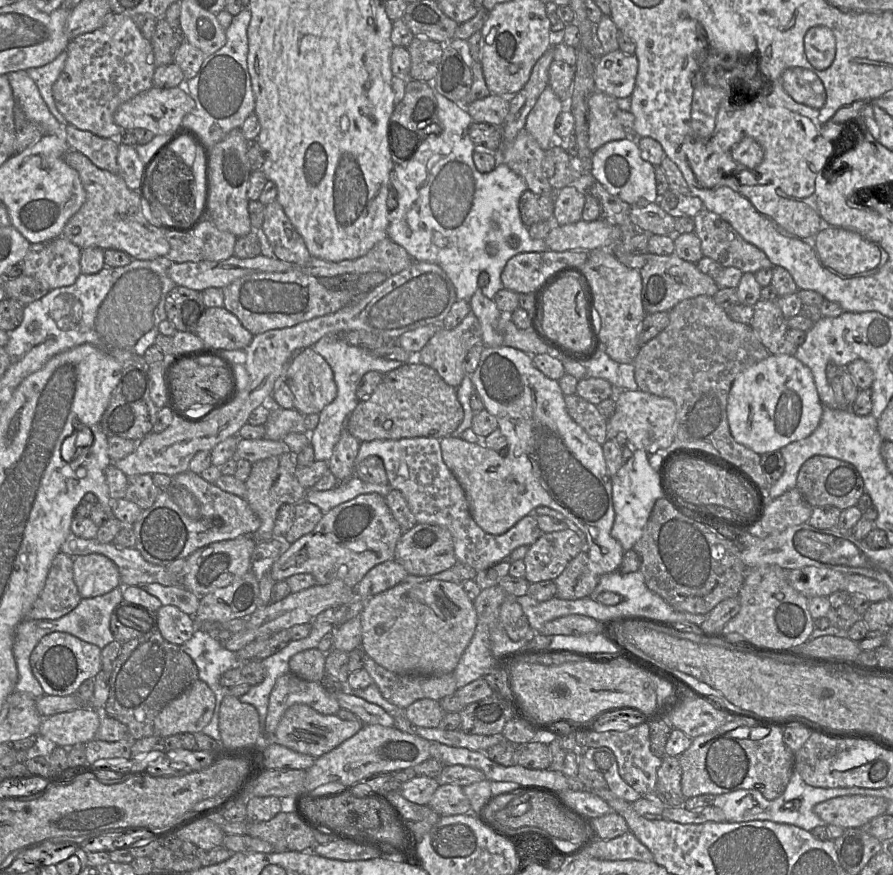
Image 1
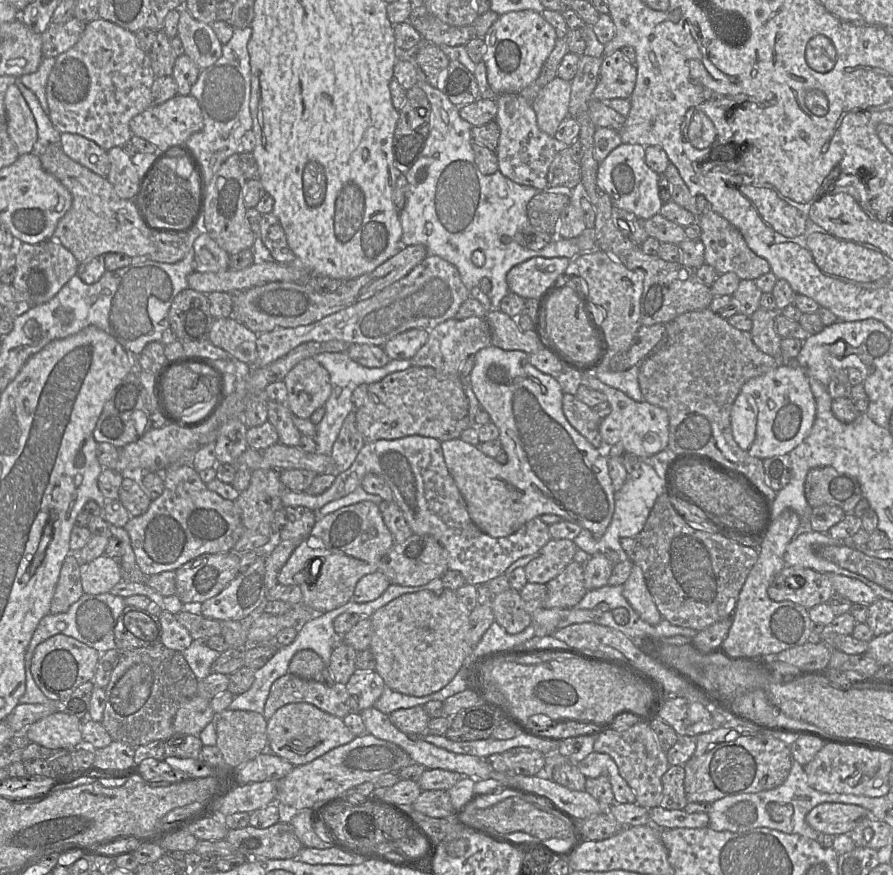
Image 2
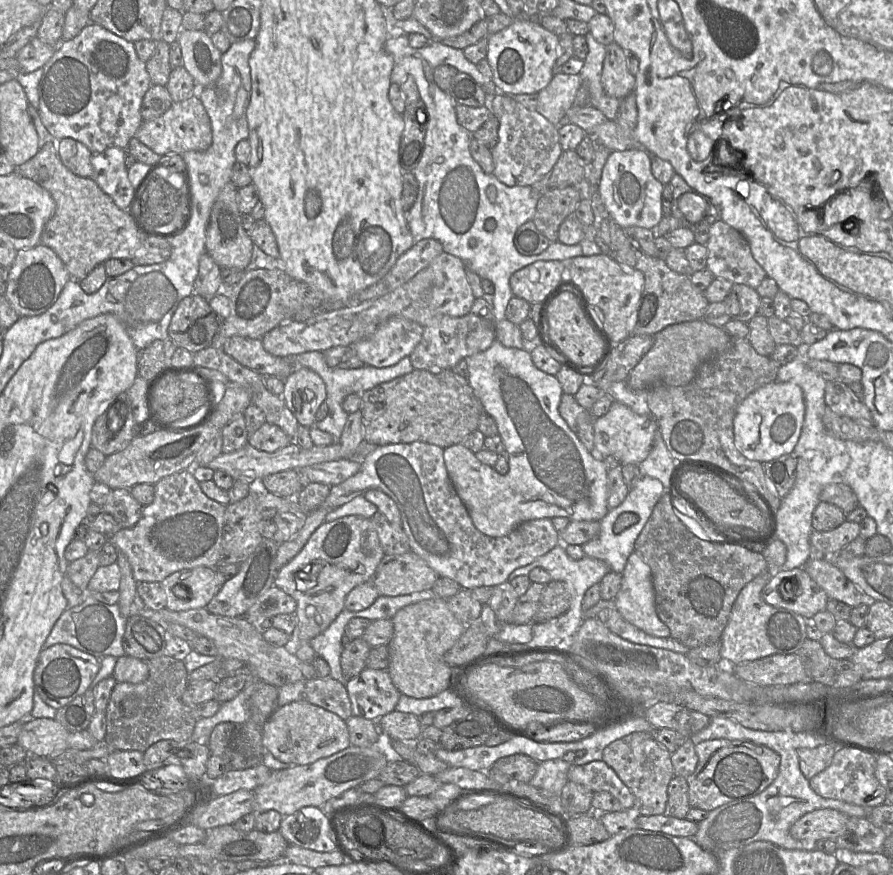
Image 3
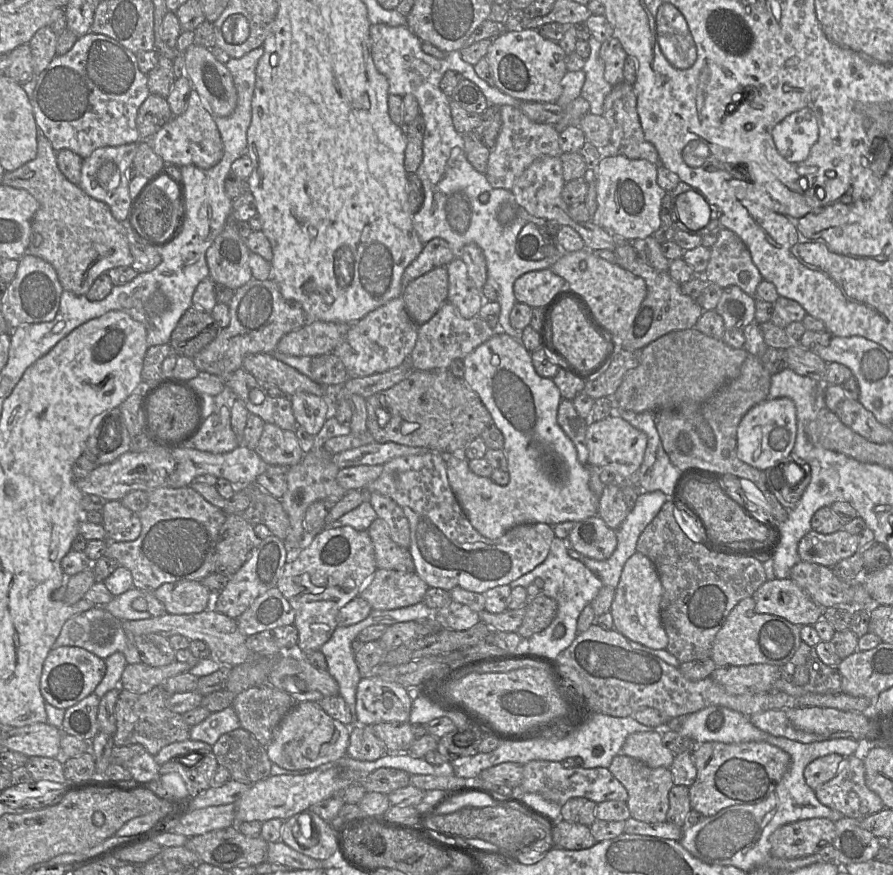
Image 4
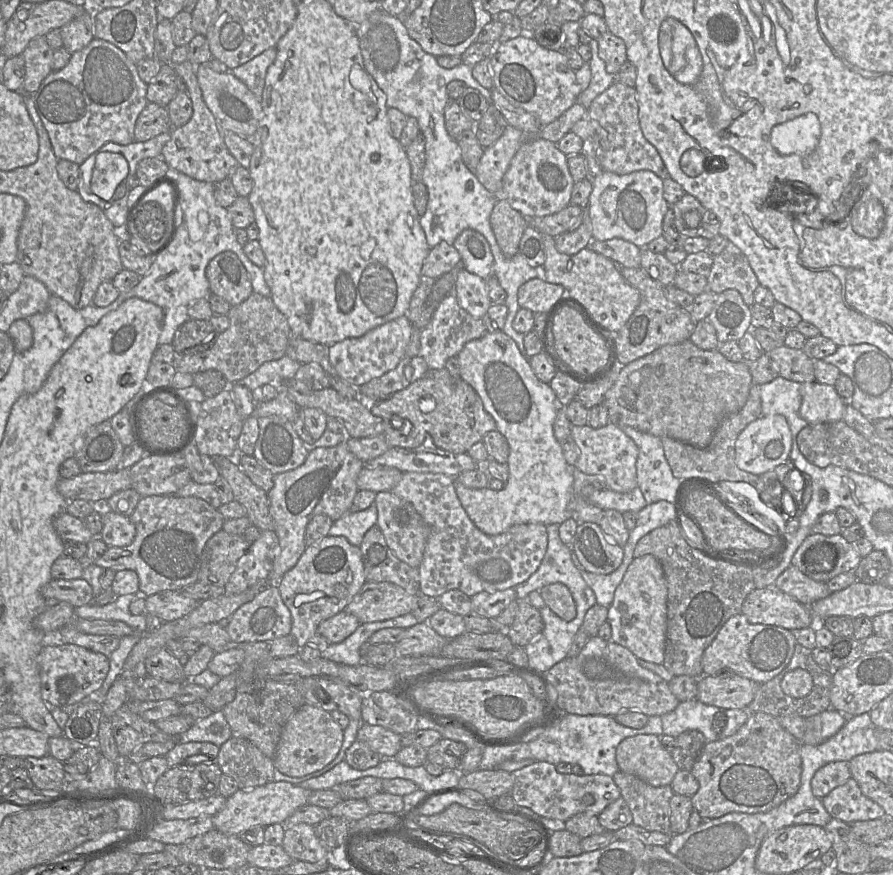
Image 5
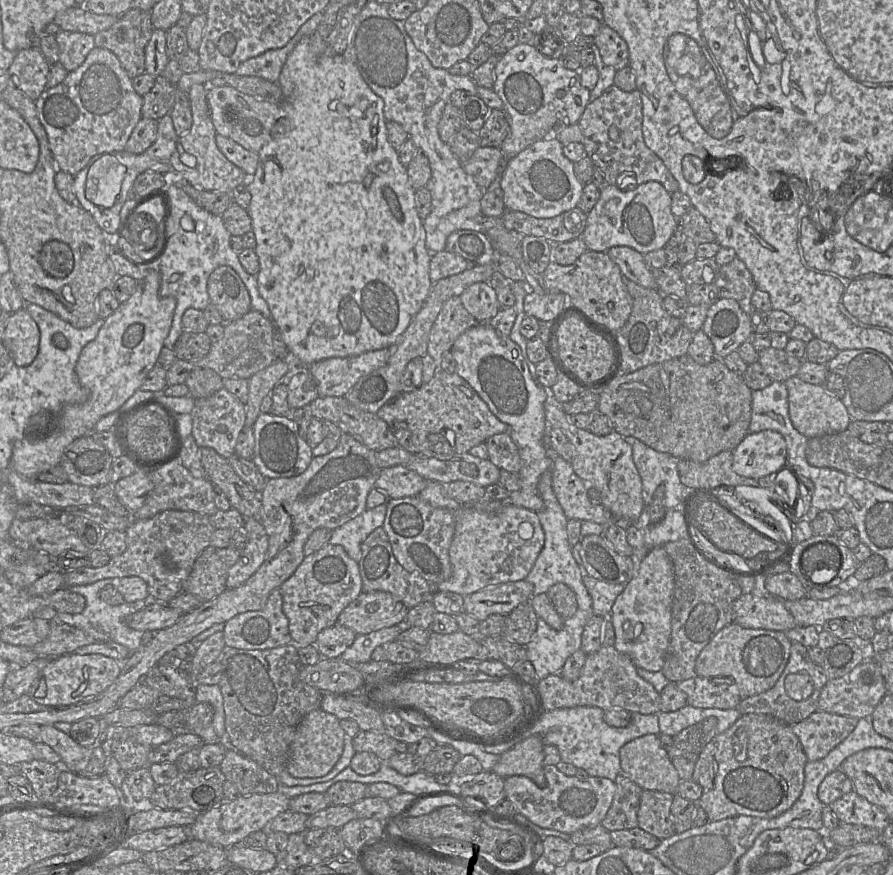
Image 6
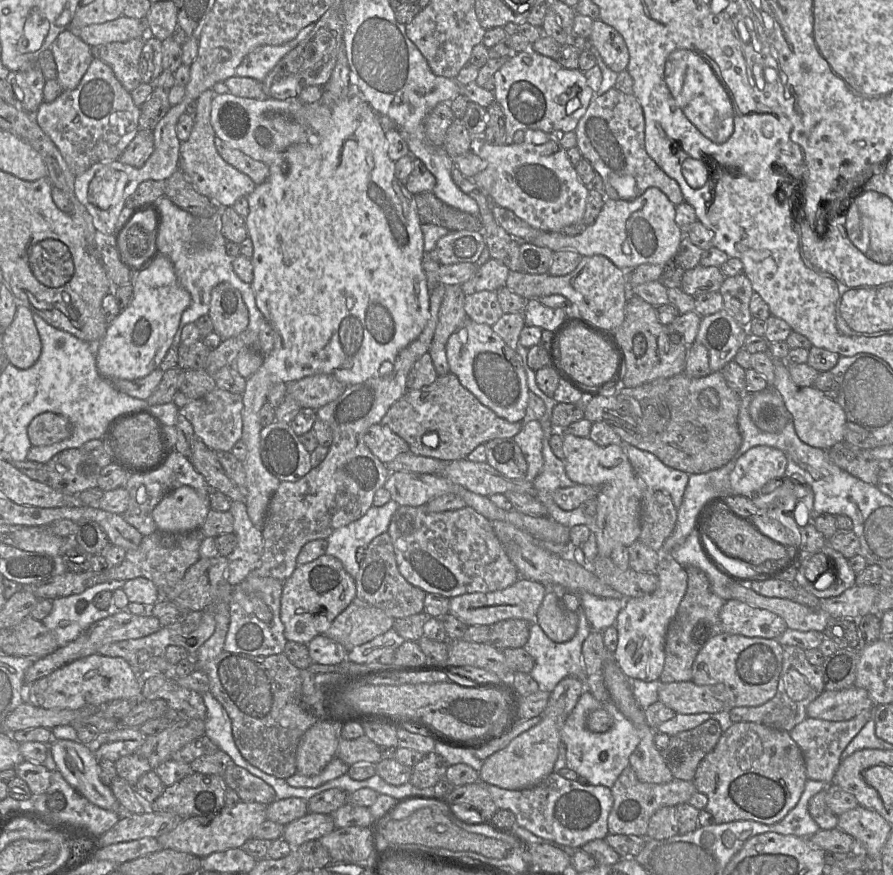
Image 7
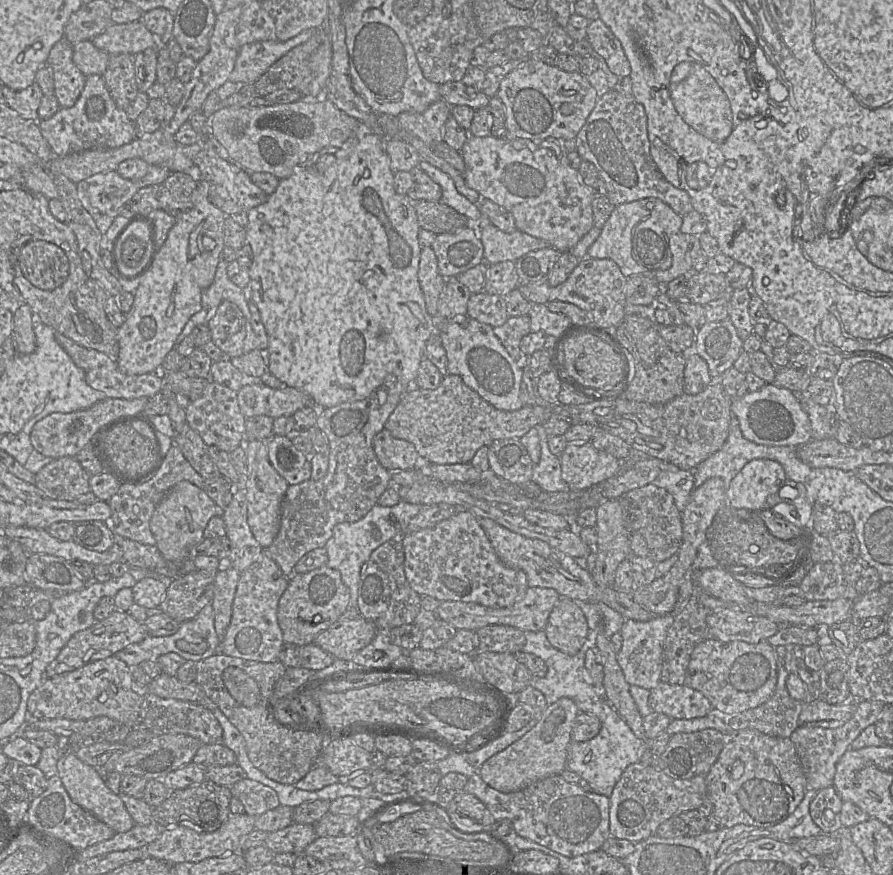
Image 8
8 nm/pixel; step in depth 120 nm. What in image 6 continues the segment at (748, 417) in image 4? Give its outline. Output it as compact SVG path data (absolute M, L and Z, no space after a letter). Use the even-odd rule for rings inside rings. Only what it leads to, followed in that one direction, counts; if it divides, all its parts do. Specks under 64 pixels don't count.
M774 430L748 433L733 450L733 470L743 477L760 479L786 466L787 444Z

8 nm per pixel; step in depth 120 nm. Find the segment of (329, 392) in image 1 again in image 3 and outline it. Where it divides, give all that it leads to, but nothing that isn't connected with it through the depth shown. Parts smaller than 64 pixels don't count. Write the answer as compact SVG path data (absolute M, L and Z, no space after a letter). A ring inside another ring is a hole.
M296 367L284 380L282 398L298 423L310 428L315 425L316 412L326 400L326 385L311 369Z

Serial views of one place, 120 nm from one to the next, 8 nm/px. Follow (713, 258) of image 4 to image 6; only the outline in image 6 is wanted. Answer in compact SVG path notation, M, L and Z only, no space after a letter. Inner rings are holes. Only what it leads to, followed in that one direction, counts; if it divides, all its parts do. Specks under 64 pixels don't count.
M736 257L728 264L721 266L714 285L720 298L736 300L745 313L751 314L751 298L756 284L751 272L741 259Z

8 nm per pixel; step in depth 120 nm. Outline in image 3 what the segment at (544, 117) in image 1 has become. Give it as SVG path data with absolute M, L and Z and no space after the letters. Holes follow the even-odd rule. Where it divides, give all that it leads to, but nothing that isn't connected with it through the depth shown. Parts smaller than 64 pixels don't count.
M555 72L550 83L537 94L536 111L550 123L558 126L566 112L574 106L574 100L581 85L580 74Z

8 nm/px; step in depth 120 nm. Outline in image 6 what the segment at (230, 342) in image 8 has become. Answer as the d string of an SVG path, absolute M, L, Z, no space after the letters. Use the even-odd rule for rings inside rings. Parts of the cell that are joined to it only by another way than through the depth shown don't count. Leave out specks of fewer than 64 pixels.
M230 266L217 267L207 283L209 301L220 312L224 323L237 320L251 310L249 292Z

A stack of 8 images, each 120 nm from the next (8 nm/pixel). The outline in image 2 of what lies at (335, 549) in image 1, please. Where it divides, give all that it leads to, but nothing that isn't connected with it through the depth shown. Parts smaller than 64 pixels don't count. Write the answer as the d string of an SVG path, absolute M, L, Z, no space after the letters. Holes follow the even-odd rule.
M362 501L342 507L325 516L320 516L318 511L317 521L310 534L298 543L290 558L280 570L278 584L298 585L302 592L302 603L304 605L309 607L316 615L327 613L351 601L358 581L363 576L378 570L382 558L394 544L393 536L383 521L379 506L371 501ZM315 558L321 560L321 570L316 581L308 584L310 564Z

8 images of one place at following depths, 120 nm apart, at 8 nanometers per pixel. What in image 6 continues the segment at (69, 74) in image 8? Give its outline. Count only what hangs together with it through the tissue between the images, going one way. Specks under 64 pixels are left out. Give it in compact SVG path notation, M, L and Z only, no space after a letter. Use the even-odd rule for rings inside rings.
M59 31L55 37L59 46L59 62L68 72L80 67L95 47L95 39L91 34Z

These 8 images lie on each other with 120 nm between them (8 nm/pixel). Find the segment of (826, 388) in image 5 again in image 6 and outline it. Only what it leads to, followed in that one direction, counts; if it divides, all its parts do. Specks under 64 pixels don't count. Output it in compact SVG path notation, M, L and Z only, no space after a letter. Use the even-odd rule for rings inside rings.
M796 376L784 383L788 390L790 419L799 433L810 439L847 430L852 418L842 400L827 392L824 386L807 383Z

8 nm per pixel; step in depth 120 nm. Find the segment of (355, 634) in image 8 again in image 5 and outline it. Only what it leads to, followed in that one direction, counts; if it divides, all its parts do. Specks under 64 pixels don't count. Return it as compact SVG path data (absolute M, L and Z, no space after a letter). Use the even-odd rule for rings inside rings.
M366 581L345 610L354 615L360 624L389 620L411 613L417 603L417 595L393 583Z

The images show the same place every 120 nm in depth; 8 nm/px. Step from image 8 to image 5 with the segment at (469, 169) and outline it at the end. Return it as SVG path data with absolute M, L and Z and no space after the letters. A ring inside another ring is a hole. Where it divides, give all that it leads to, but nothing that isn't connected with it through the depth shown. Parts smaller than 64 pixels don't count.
M536 139L523 144L503 177L503 198L524 217L543 217L561 211L570 204L575 183L567 159L552 141Z

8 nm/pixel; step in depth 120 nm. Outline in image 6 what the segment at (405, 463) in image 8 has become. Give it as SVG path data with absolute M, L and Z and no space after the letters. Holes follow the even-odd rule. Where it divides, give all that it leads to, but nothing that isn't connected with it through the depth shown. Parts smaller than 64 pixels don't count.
M319 396L308 406L312 417L332 422L370 450L376 452L398 446L382 419L353 406L344 396Z

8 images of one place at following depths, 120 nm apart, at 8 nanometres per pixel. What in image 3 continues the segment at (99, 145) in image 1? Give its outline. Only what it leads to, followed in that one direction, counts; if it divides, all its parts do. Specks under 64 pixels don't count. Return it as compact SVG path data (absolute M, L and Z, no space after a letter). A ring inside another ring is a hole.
M63 138L57 144L62 163L75 175L91 178L93 153L83 143L72 138Z

